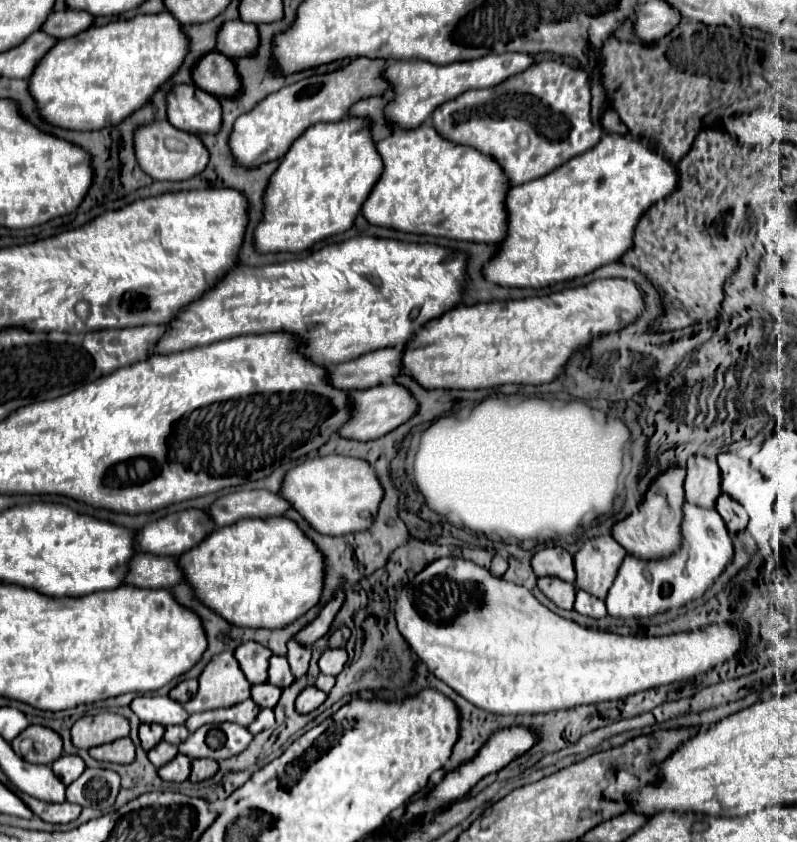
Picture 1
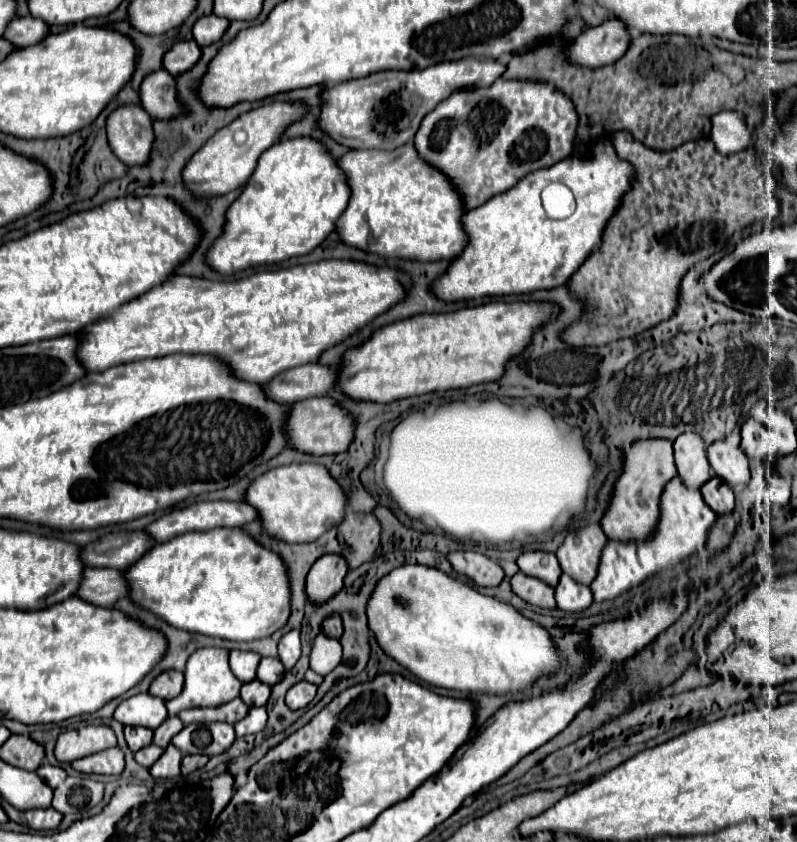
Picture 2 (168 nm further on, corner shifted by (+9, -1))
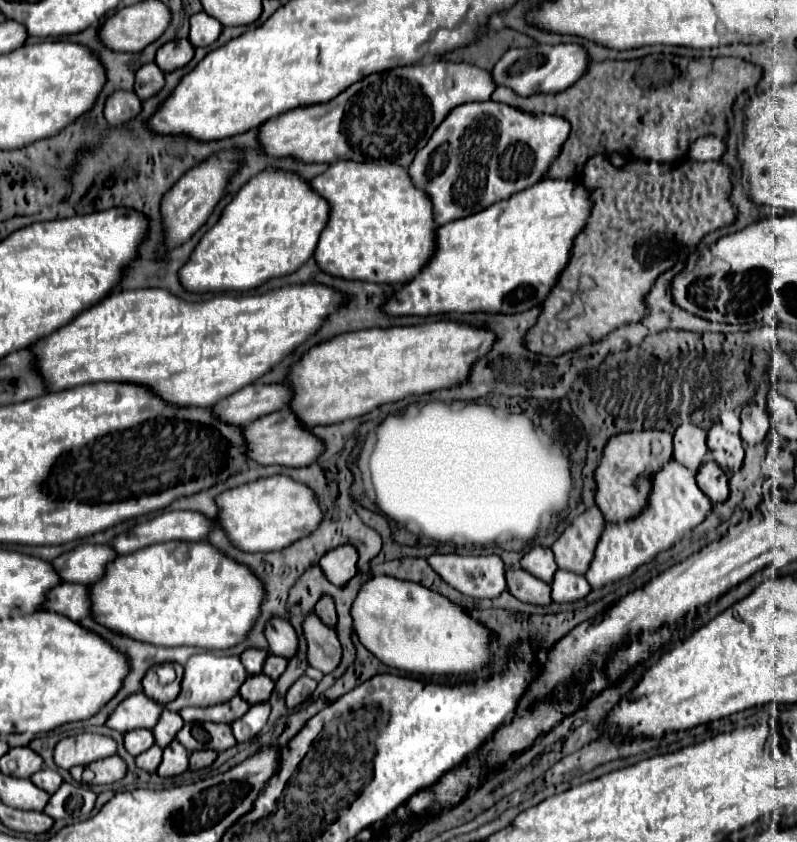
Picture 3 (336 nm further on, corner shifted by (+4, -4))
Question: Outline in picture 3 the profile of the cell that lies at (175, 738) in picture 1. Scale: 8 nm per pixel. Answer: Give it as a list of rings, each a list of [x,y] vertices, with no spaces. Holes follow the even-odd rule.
[[[163,708],[163,714],[157,722],[157,726],[153,728],[153,736],[155,736],[155,744],[165,748],[173,738],[175,734],[183,728],[183,718],[177,714],[177,712],[171,712],[167,708]]]

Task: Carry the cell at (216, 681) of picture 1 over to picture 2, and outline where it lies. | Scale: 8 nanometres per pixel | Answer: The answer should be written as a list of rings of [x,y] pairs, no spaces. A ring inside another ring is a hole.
[[[204,647],[198,649],[190,655],[188,663],[186,663],[186,671],[184,671],[184,691],[170,699],[166,703],[168,707],[168,715],[178,715],[184,709],[190,707],[216,707],[216,705],[224,705],[232,699],[238,697],[242,683],[234,677],[234,673],[228,667],[228,651],[220,649],[220,647]]]

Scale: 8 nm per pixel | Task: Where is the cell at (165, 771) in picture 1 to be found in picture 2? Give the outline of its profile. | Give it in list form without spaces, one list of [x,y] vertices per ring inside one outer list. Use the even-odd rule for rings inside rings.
[[[168,745],[164,755],[150,767],[150,773],[152,777],[178,777],[180,761],[182,761],[182,753],[174,745]]]

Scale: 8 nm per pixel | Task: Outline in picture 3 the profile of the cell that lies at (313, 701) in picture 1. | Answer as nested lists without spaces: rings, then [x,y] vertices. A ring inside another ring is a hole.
[[[301,676],[301,678],[287,690],[287,694],[285,694],[287,708],[295,708],[295,706],[303,704],[303,702],[311,696],[311,692],[313,692],[315,688],[317,688],[317,682],[315,682],[315,680],[311,680],[311,678],[307,678],[307,676]]]

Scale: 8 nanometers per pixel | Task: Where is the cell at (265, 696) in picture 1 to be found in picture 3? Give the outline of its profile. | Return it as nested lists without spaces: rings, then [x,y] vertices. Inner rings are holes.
[[[253,674],[253,676],[247,676],[247,680],[239,688],[239,696],[245,698],[249,704],[265,702],[265,700],[269,700],[269,696],[273,692],[273,686],[275,684],[273,684],[273,680],[269,680],[269,676]]]

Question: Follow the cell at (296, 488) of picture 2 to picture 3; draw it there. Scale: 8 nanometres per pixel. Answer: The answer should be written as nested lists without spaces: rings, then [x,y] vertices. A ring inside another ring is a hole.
[[[271,476],[225,490],[215,498],[215,504],[219,508],[217,524],[229,542],[245,552],[283,550],[299,538],[309,536],[321,522],[321,510],[313,490],[289,476]]]

